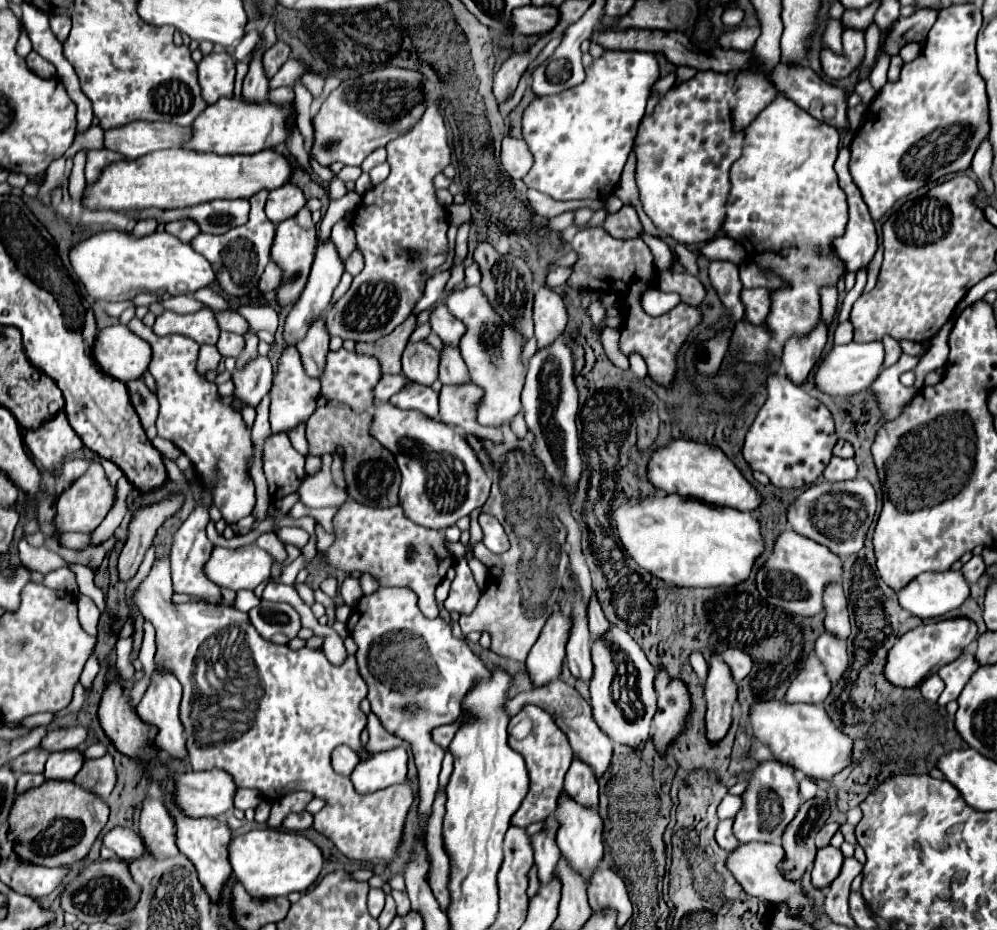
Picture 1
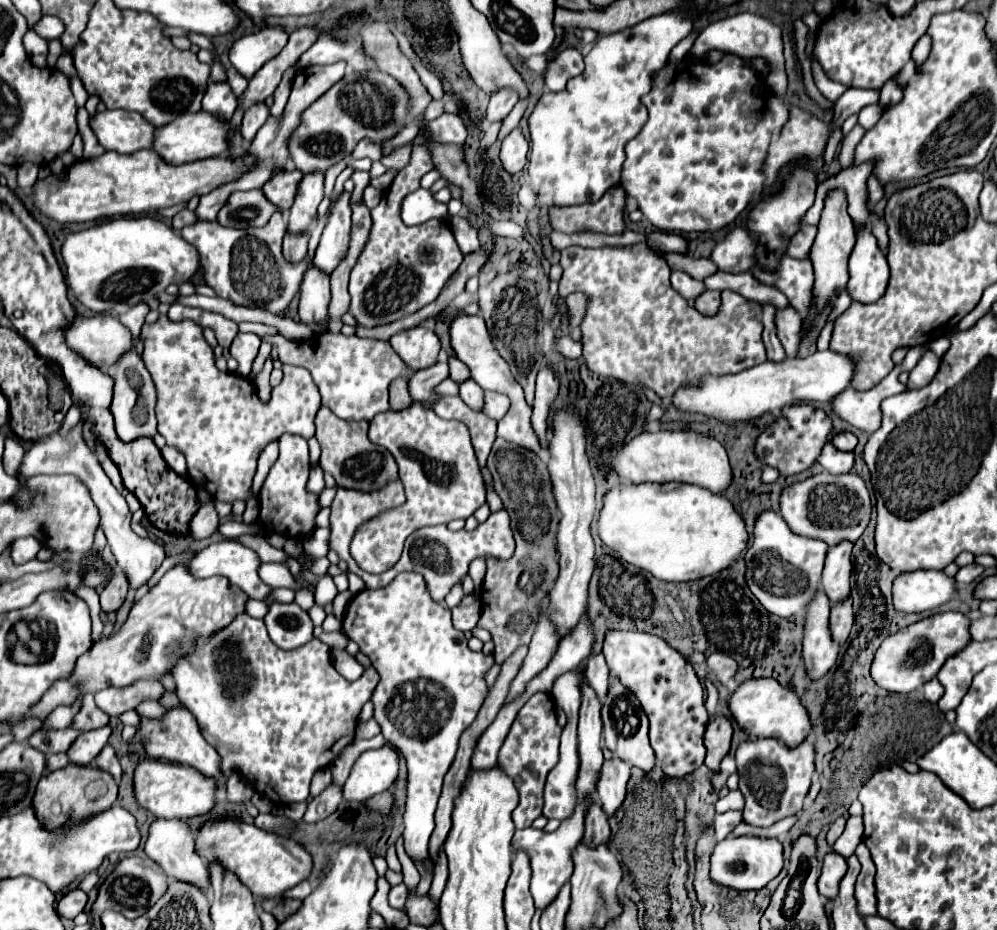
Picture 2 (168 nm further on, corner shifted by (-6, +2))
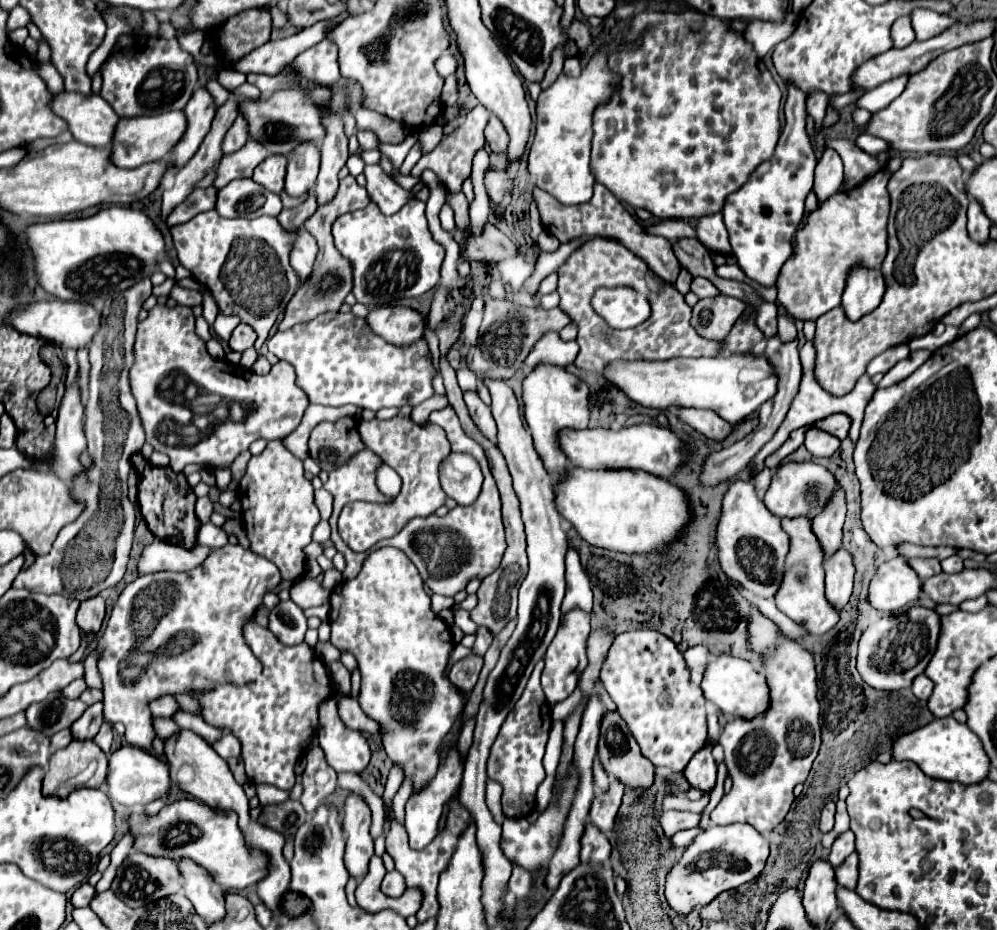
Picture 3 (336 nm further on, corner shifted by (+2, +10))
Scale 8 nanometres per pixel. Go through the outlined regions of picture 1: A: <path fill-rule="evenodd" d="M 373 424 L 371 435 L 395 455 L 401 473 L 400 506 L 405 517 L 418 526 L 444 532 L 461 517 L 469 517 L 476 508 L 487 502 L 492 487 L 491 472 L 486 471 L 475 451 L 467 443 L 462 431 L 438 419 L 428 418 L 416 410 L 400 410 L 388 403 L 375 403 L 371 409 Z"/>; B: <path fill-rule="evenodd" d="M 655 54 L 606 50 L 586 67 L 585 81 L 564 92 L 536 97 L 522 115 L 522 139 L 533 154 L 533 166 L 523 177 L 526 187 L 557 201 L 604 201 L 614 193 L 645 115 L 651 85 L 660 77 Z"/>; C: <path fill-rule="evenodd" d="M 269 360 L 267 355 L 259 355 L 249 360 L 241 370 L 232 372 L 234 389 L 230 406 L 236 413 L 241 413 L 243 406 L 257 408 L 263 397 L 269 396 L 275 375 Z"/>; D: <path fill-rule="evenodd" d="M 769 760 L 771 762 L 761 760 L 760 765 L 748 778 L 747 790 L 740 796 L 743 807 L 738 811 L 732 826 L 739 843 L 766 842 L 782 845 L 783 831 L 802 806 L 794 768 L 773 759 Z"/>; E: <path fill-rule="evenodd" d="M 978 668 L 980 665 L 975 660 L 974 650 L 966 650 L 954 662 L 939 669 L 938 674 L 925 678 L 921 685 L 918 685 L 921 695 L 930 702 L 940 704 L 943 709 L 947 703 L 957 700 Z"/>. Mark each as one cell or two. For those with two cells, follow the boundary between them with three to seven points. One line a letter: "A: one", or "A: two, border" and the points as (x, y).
A: one
B: one
C: one
D: one
E: two, border (938, 674), (944, 684), (944, 688), (936, 699), (937, 702)

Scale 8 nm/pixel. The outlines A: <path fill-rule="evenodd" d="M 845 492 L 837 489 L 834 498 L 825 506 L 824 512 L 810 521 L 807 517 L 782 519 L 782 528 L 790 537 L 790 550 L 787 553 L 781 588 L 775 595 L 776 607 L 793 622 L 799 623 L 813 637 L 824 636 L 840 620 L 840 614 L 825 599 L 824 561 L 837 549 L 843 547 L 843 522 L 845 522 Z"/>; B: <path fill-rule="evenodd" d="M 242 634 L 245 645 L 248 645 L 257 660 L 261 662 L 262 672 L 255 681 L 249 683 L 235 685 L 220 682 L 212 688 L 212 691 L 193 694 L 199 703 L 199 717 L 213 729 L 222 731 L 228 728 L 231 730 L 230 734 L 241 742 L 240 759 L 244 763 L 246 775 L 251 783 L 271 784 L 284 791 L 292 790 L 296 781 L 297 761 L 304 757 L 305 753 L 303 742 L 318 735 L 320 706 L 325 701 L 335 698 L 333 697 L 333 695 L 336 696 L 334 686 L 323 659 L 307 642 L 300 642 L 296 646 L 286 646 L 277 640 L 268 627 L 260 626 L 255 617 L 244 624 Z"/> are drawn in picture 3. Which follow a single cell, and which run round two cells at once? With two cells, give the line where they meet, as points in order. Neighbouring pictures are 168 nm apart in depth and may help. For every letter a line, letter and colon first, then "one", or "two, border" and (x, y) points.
A: two, border (812, 521), (812, 533), (819, 541), (824, 560)
B: one

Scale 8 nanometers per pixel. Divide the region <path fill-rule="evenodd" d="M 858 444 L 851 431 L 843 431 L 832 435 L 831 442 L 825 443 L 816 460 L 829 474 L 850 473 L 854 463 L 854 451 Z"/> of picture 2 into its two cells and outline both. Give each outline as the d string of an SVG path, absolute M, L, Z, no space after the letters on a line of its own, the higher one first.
M843 431L832 435L831 443L834 448L838 448L841 451L855 451L858 444L858 438L856 438L851 431Z
M827 442L823 446L816 460L829 474L850 473L854 463L854 451L841 451L834 448L833 443Z

